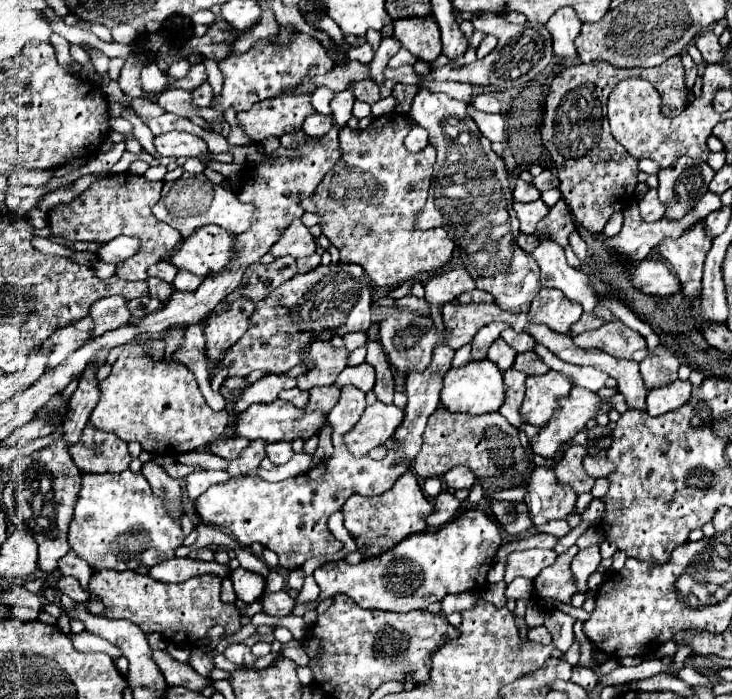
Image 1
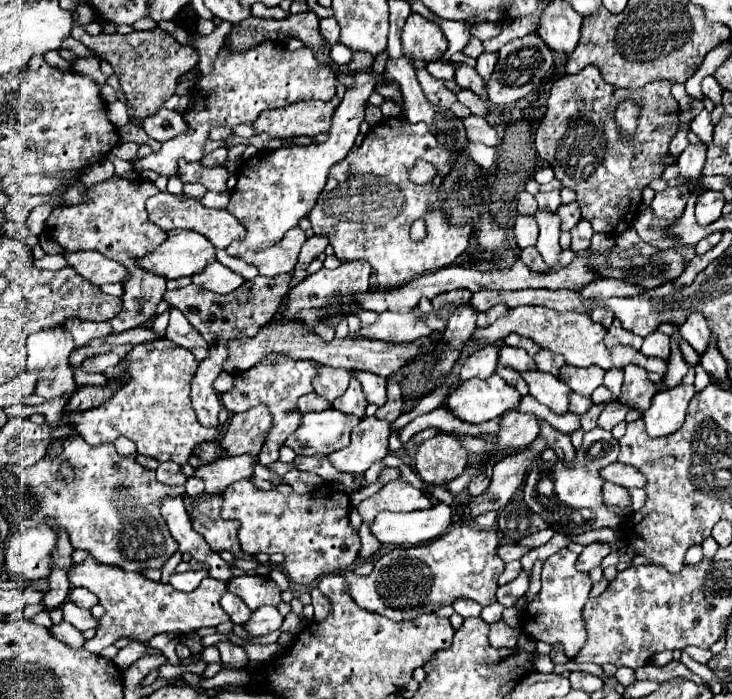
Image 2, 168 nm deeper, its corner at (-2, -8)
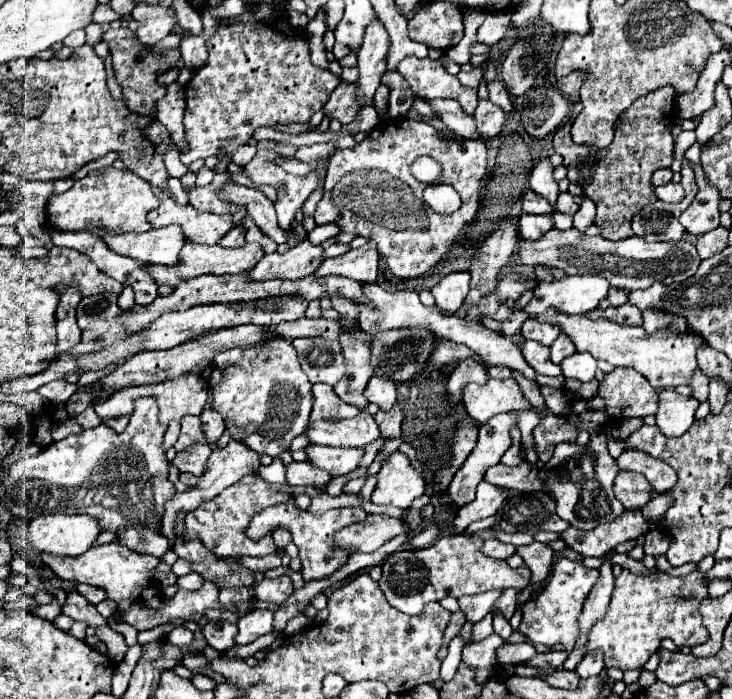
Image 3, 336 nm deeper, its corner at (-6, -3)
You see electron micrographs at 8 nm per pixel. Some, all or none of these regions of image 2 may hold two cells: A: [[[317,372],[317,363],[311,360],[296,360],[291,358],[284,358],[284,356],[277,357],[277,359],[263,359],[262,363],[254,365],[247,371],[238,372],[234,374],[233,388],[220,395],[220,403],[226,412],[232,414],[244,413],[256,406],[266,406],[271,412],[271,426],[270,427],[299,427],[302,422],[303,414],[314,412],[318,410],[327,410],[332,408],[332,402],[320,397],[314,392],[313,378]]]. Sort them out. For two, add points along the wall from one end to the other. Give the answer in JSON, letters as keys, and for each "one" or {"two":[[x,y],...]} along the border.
{"A":{"two":[[313,392],[307,392],[297,400],[297,407],[302,414]]}}

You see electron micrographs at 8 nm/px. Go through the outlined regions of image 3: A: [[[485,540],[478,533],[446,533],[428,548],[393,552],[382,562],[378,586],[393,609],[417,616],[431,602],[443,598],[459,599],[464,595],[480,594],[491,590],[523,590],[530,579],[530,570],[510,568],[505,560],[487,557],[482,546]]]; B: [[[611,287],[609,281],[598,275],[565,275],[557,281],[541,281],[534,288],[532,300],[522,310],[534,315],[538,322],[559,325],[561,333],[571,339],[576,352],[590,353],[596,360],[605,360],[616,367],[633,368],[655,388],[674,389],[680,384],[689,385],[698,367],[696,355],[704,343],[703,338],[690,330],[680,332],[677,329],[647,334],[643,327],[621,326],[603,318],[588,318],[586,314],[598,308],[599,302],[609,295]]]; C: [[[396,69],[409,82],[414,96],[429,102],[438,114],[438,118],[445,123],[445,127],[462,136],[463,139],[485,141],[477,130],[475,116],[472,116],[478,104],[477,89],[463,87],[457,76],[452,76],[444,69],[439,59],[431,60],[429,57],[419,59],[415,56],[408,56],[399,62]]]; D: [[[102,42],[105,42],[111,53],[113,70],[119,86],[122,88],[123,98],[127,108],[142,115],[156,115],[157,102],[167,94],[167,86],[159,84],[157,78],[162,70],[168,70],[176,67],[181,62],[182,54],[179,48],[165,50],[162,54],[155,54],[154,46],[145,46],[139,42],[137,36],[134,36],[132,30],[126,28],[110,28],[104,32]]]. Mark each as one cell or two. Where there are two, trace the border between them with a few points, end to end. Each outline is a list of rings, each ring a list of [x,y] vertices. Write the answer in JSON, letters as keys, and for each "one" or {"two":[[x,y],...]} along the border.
{"A":"one","B":{"two":[[534,315],[540,314],[550,307],[555,308],[559,312],[585,315]]},"C":{"two":[[427,100],[437,97],[452,98],[471,114]]},"D":"one"}

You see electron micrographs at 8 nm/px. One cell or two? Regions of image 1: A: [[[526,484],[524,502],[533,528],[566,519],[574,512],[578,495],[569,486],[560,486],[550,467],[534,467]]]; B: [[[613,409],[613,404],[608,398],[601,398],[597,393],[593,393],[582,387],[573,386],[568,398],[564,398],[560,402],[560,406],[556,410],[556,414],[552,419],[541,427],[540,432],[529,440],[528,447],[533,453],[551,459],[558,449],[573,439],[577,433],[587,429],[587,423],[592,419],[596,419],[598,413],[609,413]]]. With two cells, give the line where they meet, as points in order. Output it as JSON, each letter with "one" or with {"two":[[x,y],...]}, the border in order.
{"A":"one","B":"one"}

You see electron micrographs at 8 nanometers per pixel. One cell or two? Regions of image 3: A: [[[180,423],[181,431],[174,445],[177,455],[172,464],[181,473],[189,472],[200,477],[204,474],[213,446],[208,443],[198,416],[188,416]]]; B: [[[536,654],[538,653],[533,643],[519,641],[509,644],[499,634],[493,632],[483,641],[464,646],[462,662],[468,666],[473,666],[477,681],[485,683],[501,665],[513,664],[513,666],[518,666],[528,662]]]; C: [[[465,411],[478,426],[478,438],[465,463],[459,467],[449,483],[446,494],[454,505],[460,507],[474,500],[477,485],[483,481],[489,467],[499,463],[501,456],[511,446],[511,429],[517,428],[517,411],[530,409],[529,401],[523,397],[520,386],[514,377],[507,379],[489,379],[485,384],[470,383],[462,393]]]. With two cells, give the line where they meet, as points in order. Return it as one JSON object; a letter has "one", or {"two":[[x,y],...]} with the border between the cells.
{"A":{"two":[[207,443],[194,442],[177,453]]},"B":{"two":[[508,643],[505,643],[495,653],[499,666]]},"C":{"two":[[516,411],[497,413],[478,426]]}}

